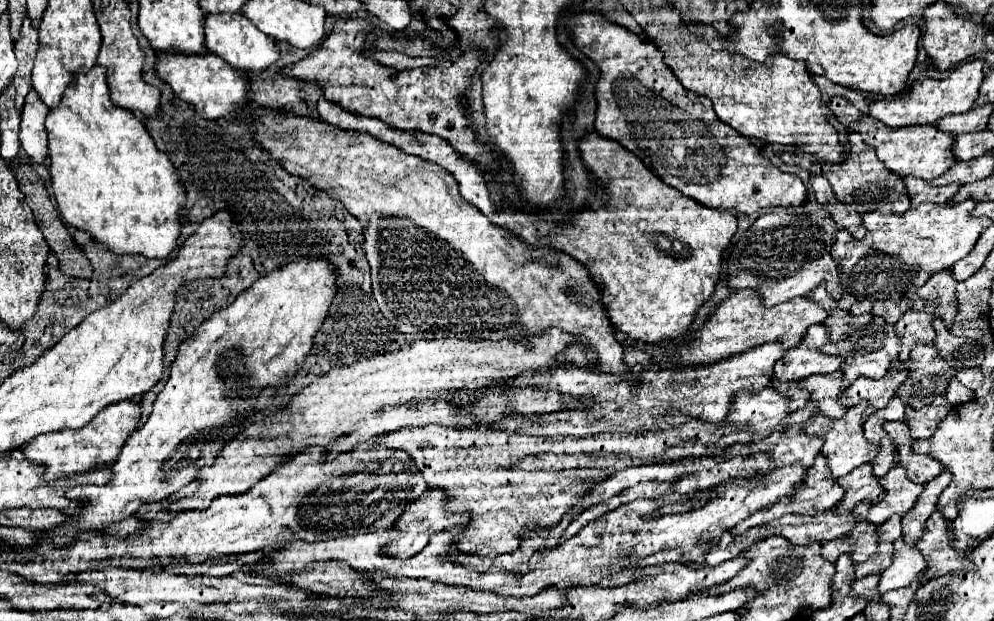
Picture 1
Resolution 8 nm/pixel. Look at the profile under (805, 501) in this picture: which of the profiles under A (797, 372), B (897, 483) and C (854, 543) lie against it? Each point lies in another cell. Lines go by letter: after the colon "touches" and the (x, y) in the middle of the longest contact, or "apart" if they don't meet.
A: apart
B: apart
C: apart

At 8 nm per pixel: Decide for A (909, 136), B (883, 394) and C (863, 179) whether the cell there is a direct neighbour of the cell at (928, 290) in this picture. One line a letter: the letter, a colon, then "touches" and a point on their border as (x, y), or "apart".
A: apart
B: apart
C: apart

